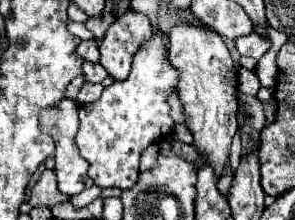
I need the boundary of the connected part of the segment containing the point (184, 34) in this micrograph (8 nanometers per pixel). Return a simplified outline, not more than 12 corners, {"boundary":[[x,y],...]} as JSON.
{"boundary":[[173,25],[169,59],[193,145],[215,173],[237,131],[233,59],[219,33]]}

